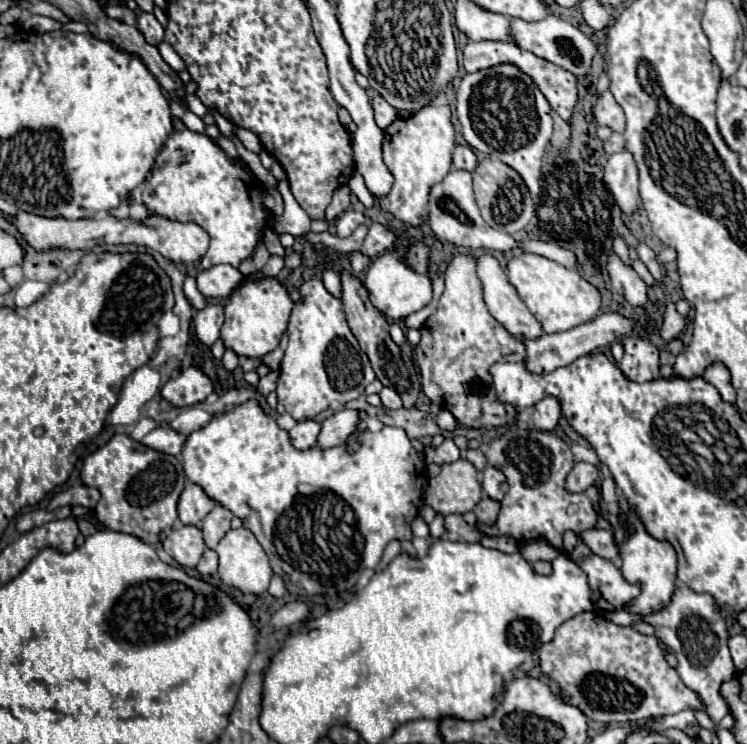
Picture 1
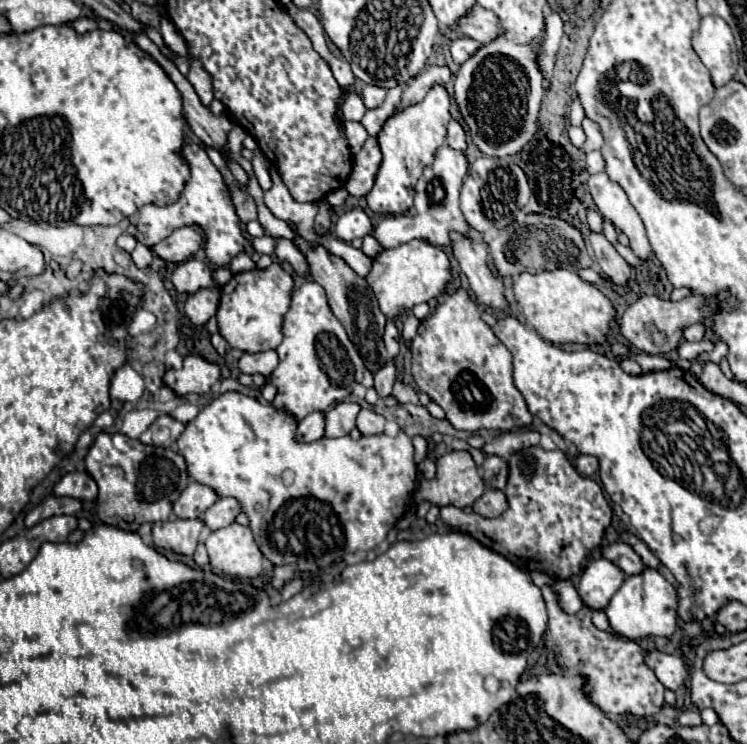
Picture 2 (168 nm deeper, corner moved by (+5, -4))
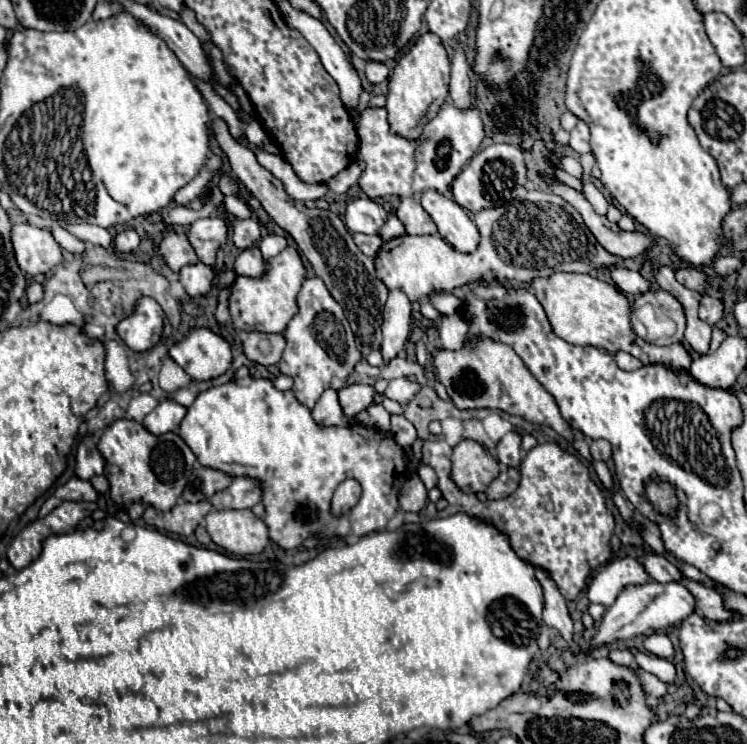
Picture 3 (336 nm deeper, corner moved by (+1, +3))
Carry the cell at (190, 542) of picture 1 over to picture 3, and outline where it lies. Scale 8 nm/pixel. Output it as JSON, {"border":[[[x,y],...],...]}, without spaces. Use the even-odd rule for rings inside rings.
{"border":[[[181,501],[171,511],[157,511],[155,507],[149,505],[143,513],[143,519],[147,525],[157,527],[159,531],[189,537],[211,509],[213,505],[209,501],[199,501],[199,503]]]}

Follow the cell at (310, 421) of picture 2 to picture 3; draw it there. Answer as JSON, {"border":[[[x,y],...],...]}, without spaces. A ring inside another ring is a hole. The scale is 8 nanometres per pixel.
{"border":[[[325,389],[323,391],[323,395],[319,397],[317,405],[313,407],[313,419],[319,425],[339,425],[339,427],[349,425],[349,419],[341,411],[341,405],[339,405],[335,389]]]}

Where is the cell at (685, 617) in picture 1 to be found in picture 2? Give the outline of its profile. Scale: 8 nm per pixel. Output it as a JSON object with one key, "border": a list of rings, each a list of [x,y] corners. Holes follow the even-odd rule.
{"border":[[[665,656],[665,662],[647,662],[667,690],[677,690],[689,678],[689,664],[685,656]]]}

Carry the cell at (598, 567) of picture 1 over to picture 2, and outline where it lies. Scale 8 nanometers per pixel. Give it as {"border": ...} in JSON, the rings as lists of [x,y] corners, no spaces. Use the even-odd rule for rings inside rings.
{"border":[[[605,558],[591,560],[583,574],[579,576],[579,596],[585,606],[593,610],[603,610],[613,594],[621,588],[625,574],[617,570],[617,566]]]}

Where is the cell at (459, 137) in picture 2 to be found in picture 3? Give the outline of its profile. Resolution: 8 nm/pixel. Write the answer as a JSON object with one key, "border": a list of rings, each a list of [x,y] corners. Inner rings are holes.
{"border":[[[455,47],[451,51],[451,83],[449,83],[449,95],[457,107],[469,107],[471,97],[471,81],[469,81],[469,63],[465,57],[465,51],[461,47]]]}

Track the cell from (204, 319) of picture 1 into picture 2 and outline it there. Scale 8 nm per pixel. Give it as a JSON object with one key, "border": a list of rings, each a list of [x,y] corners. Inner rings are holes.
{"border":[[[205,288],[199,290],[197,294],[189,294],[185,302],[185,314],[195,326],[207,326],[207,322],[215,316],[219,308],[219,298],[221,294],[217,290]]]}

